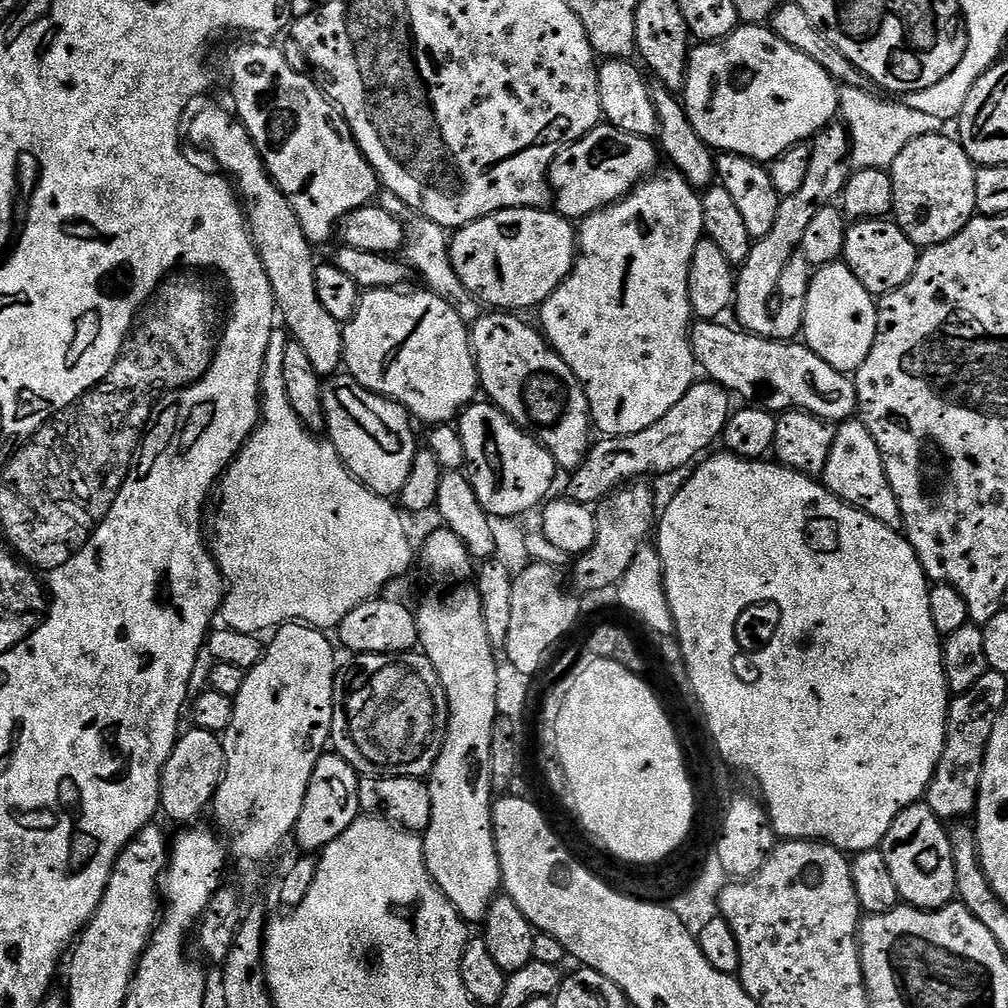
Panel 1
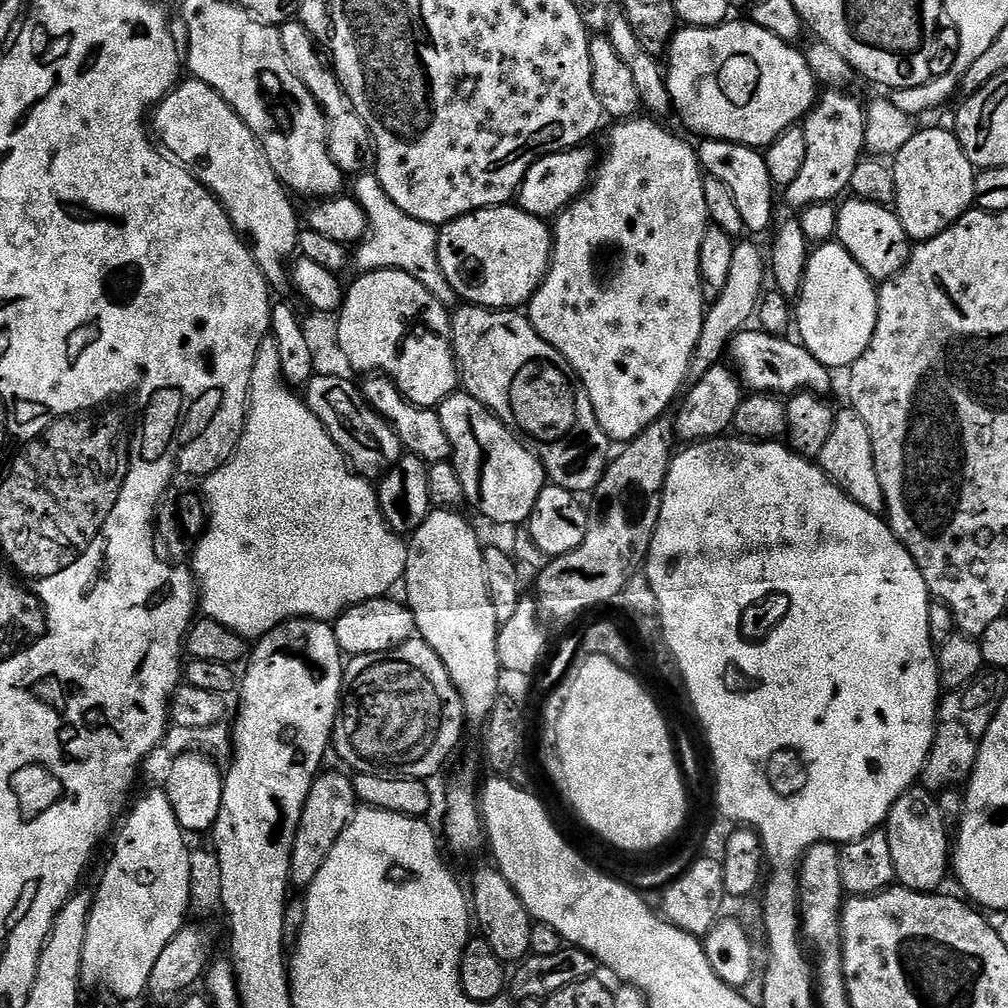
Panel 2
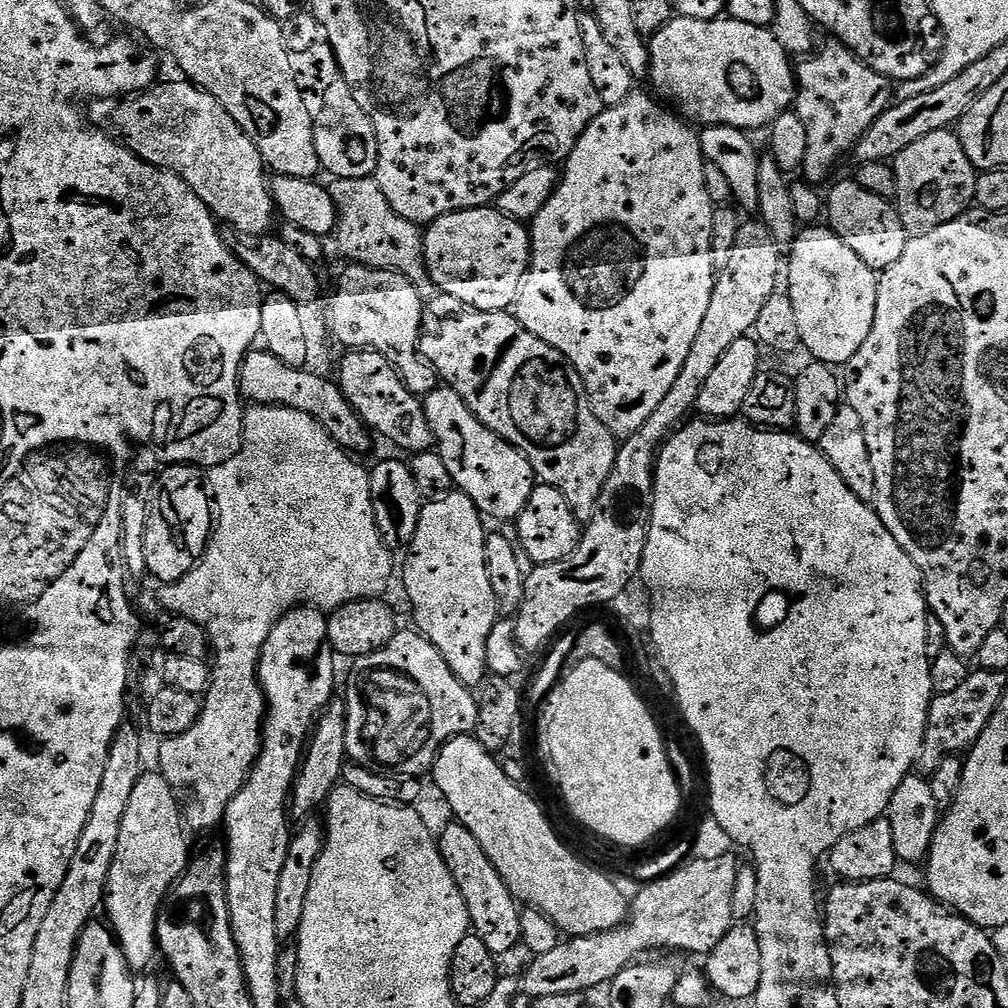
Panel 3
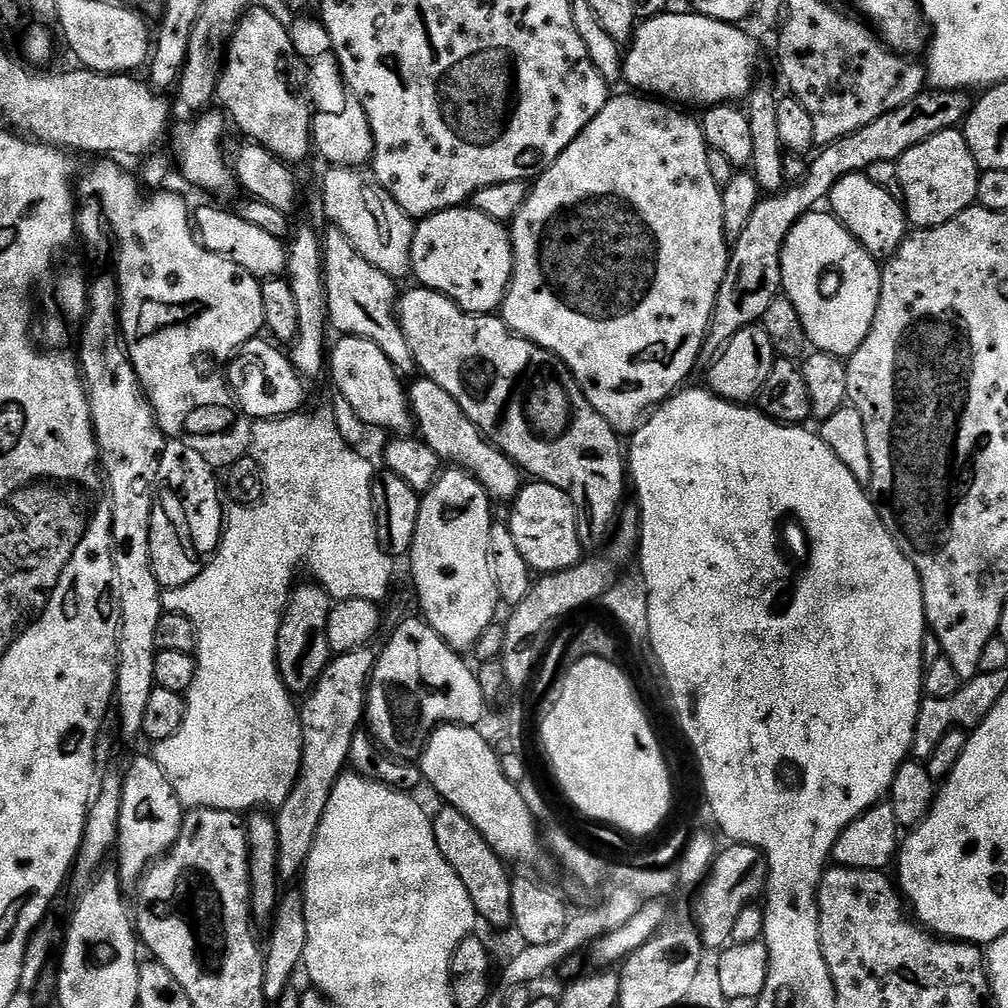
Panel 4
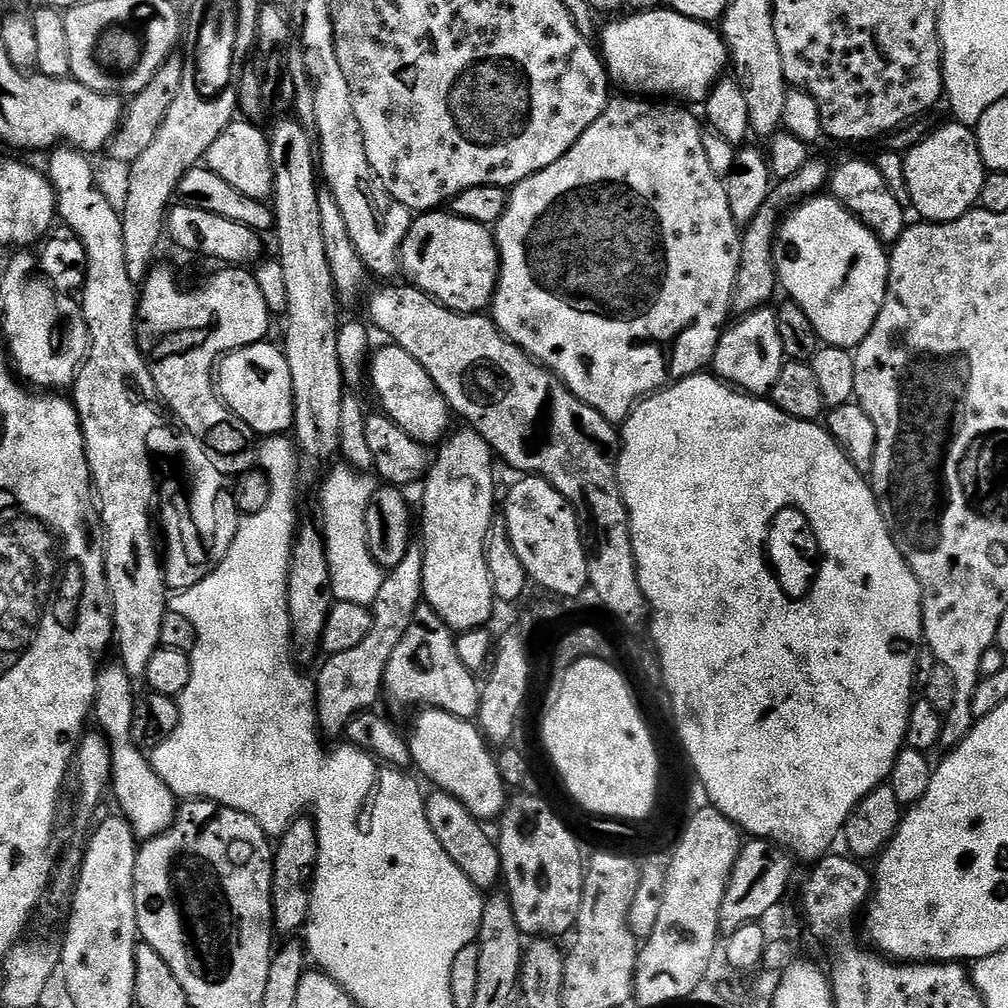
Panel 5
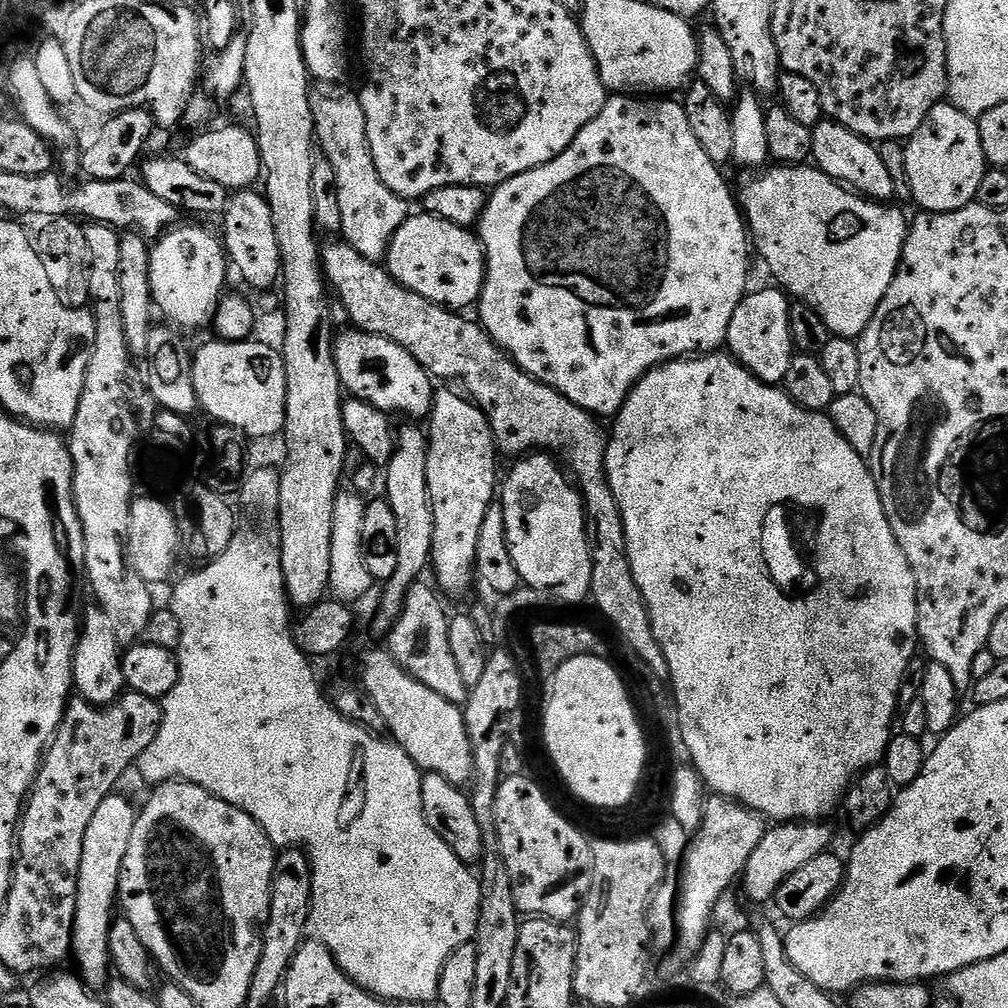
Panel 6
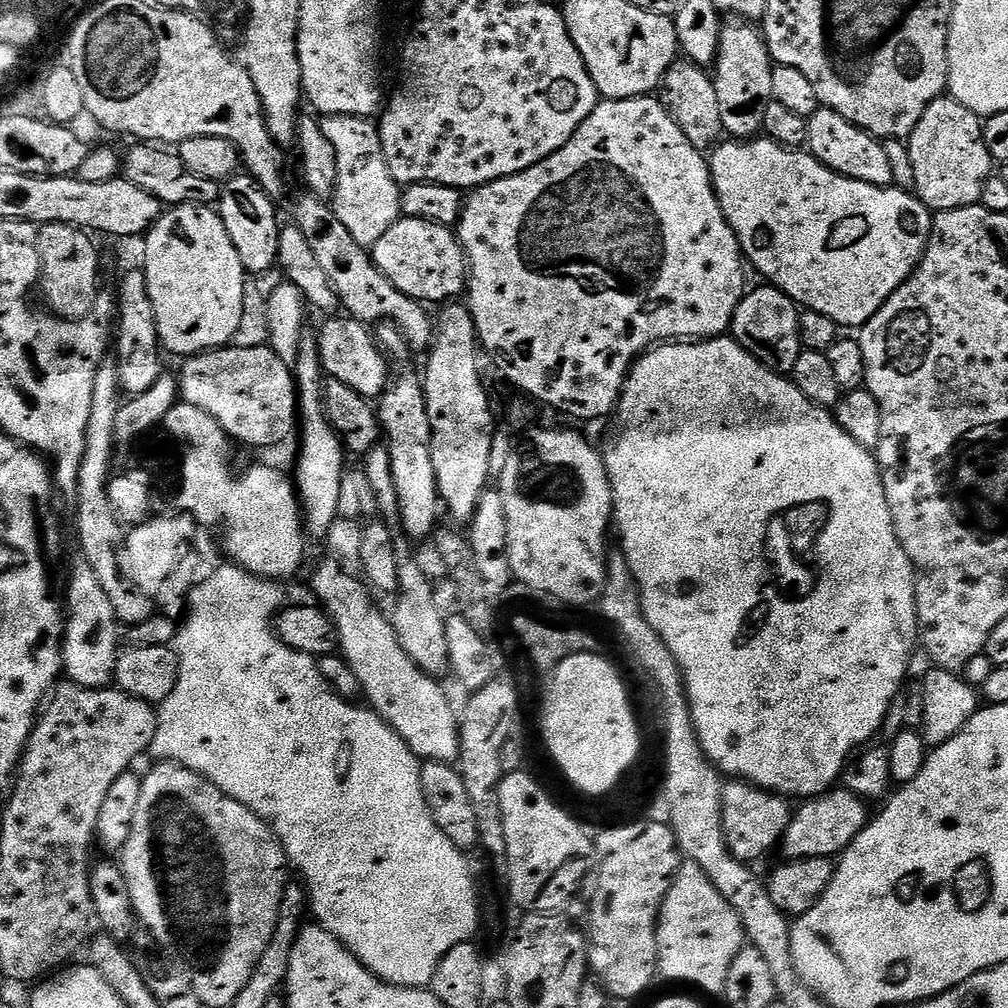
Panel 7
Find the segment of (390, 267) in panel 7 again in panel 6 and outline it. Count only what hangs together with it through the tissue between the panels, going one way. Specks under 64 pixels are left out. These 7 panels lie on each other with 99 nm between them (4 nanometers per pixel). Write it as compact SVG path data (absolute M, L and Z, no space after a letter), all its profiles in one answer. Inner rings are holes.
M409 215L407 222L394 234L388 247L388 273L414 294L422 294L435 304L453 310L468 310L477 303L484 289L486 257L484 245L475 231L454 226L437 216Z

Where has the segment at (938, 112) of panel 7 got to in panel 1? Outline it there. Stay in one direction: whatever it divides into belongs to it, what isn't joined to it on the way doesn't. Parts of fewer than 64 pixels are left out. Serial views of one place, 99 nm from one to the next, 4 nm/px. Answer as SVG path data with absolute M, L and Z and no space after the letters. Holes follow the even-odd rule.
M944 135L923 136L910 142L904 147L902 154L898 154L890 169L894 182L894 206L892 207L894 219L906 234L906 238L910 238L910 242L914 242L920 250L932 248L936 244L954 238L972 221L972 217L977 215L974 198L977 165L972 163L972 159L960 145L959 139L952 137L951 140Z

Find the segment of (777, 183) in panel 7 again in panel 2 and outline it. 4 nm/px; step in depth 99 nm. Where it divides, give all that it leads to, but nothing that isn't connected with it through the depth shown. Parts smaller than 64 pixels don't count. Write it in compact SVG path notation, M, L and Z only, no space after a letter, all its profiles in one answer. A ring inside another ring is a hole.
M839 242L813 247L794 308L794 324L800 327L799 343L829 370L848 370L870 346L877 322L878 288L866 270Z

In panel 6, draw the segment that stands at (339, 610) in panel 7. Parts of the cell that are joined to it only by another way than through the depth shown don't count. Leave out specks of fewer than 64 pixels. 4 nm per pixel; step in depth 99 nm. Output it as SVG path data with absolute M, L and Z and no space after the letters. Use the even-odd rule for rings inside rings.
M383 647L372 648L361 658L362 687L378 706L384 727L391 739L406 750L421 773L442 774L450 782L467 785L472 778L472 747L466 730L463 711L442 694L434 694L430 686L422 686L394 659L391 651Z

